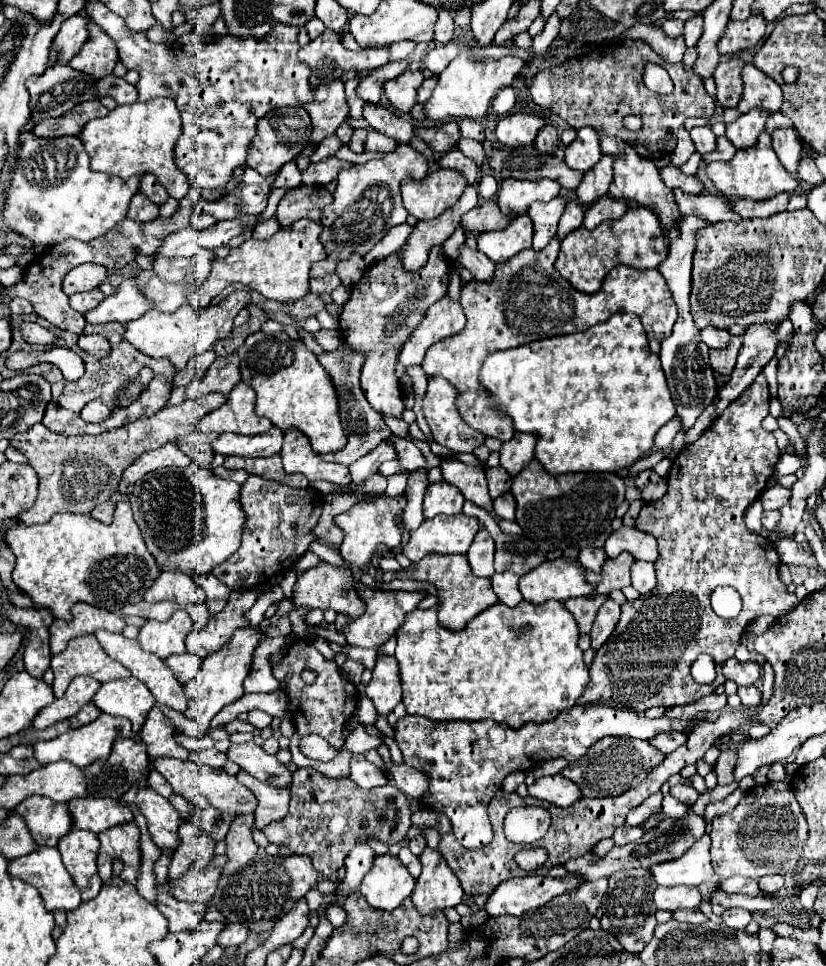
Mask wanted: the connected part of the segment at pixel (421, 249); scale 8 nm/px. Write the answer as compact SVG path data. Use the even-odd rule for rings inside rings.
M468 187L458 203L446 209L440 217L432 221L418 221L414 233L402 247L402 263L406 271L420 269L428 261L428 253L432 245L442 245L458 227L460 217L478 205L478 191L476 187Z

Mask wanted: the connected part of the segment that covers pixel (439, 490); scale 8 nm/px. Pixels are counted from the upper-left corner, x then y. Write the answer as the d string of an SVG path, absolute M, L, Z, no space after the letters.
M442 479L438 483L430 483L430 487L426 491L424 517L428 519L438 513L456 515L456 513L462 513L462 505L464 505L464 497L462 497L460 489Z

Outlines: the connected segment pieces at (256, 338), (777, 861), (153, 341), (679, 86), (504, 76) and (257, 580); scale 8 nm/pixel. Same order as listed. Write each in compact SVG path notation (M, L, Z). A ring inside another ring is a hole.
M258 331L246 337L244 345L238 349L238 355L240 355L242 381L256 391L256 413L260 417L270 419L280 429L288 429L288 427L300 429L302 433L308 435L312 449L320 455L338 451L346 445L346 435L342 429L342 421L338 417L338 395L334 393L334 383L330 381L330 375L324 373L318 357L306 349L302 339L292 339L286 333L270 335L270 333Z
M766 783L746 791L738 807L716 817L712 821L710 839L712 867L720 879L732 875L760 879L764 875L790 873L796 869L808 839L808 823L788 783Z
M244 287L234 293L234 305L220 303L220 305L206 307L202 311L194 311L190 305L182 305L174 313L162 313L158 309L148 309L148 313L144 313L142 317L126 323L124 339L128 343L132 343L138 351L142 351L154 359L168 357L176 369L184 369L192 357L202 355L204 351L212 349L216 345L216 341L230 335L230 331L234 327L232 319L248 303L250 303L250 289Z
M644 41L598 45L568 65L554 65L536 73L530 85L532 99L536 105L560 115L570 127L580 129L584 125L590 125L600 133L620 137L628 145L634 145L638 155L656 161L660 157L666 157L676 147L678 129L684 119L704 117L710 121L714 117L716 101L706 93L702 79L694 77L694 69L684 69L682 63L662 63L674 81L674 91L670 95L662 97L650 93L642 83L642 71L648 57L656 57L656 53ZM628 115L642 119L640 131L630 131L624 127L624 119Z
M466 45L464 51L456 55L456 59L438 75L438 85L432 97L424 103L426 115L434 121L446 123L454 119L478 119L484 117L490 101L498 95L498 91L514 81L514 77L522 71L524 61L520 57L502 57L502 59L482 59L472 61L472 45Z
M248 477L246 483L242 485L240 503L246 511L242 545L234 555L230 555L222 565L218 565L218 569L212 571L232 591L240 591L244 587L246 589L262 587L260 583L268 583L268 581L278 579L280 575L288 573L288 569L298 561L298 557L302 557L308 551L308 545L314 541L312 529L320 517L322 497L320 497L320 493L316 493L312 489L292 489L288 485L278 485L278 481L262 481L262 477Z

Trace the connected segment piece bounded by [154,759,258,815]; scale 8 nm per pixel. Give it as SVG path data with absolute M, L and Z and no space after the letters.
M156 759L154 761L154 769L172 785L174 793L182 795L184 799L192 799L196 795L206 797L206 801L220 809L222 813L232 813L232 815L240 815L240 813L254 813L254 805L258 805L258 801L254 801L254 793L250 793L250 789L246 789L234 775L228 775L226 771L208 767L208 765L198 765L194 761L180 761L180 759Z

